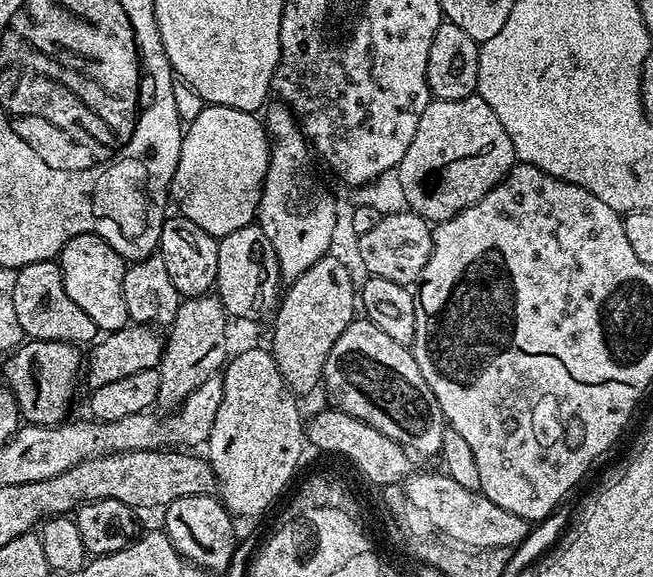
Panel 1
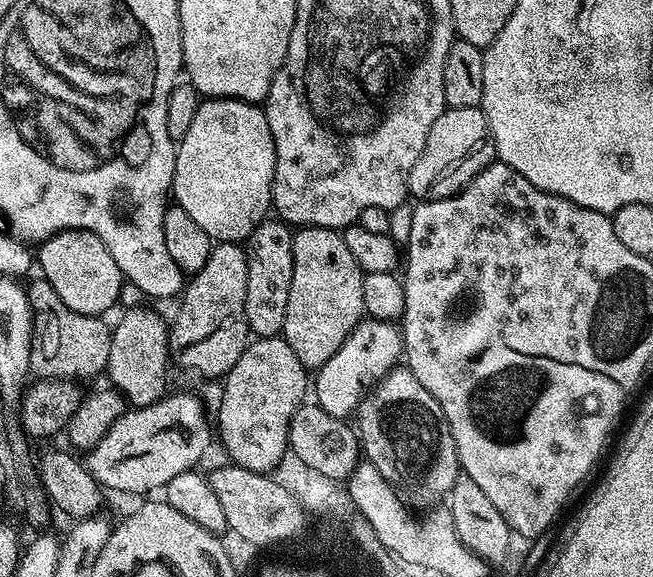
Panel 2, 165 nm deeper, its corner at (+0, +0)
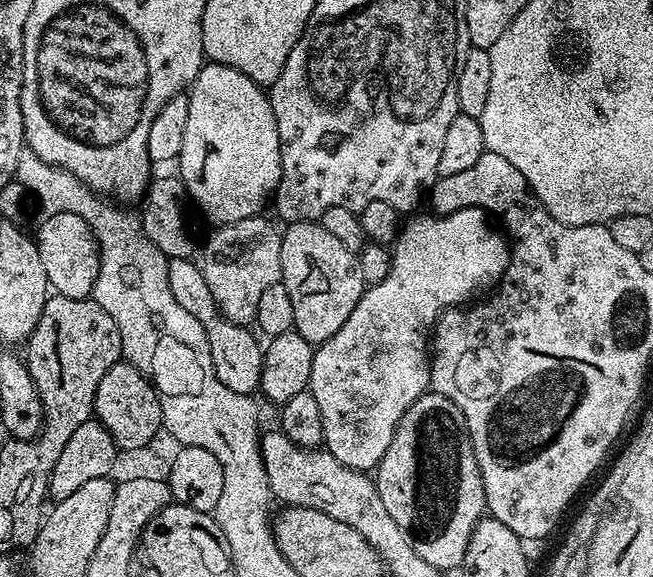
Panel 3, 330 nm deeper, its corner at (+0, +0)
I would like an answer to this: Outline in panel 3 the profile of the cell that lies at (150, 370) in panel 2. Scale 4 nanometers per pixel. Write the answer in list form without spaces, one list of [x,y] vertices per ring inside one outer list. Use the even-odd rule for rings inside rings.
[[[121,362],[110,366],[106,374],[102,374],[102,382],[98,382],[96,391],[95,419],[110,434],[117,449],[135,450],[150,442],[162,429],[162,406],[160,395],[146,377],[133,364]]]

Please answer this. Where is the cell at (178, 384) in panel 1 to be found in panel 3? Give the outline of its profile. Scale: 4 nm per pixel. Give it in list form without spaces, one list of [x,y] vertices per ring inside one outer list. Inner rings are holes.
[[[263,215],[251,216],[242,222],[217,227],[216,233],[202,244],[204,277],[206,286],[210,286],[210,294],[216,300],[216,307],[227,320],[245,326],[255,321],[263,292],[271,284],[281,283],[282,232],[264,219]]]

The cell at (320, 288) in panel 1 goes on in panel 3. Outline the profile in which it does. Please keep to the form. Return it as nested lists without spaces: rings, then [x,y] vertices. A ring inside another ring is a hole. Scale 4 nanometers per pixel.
[[[297,220],[283,229],[282,270],[280,278],[294,305],[294,331],[306,342],[320,346],[335,341],[338,330],[346,326],[354,306],[365,290],[357,253],[346,250],[338,238],[333,238],[319,222]]]

